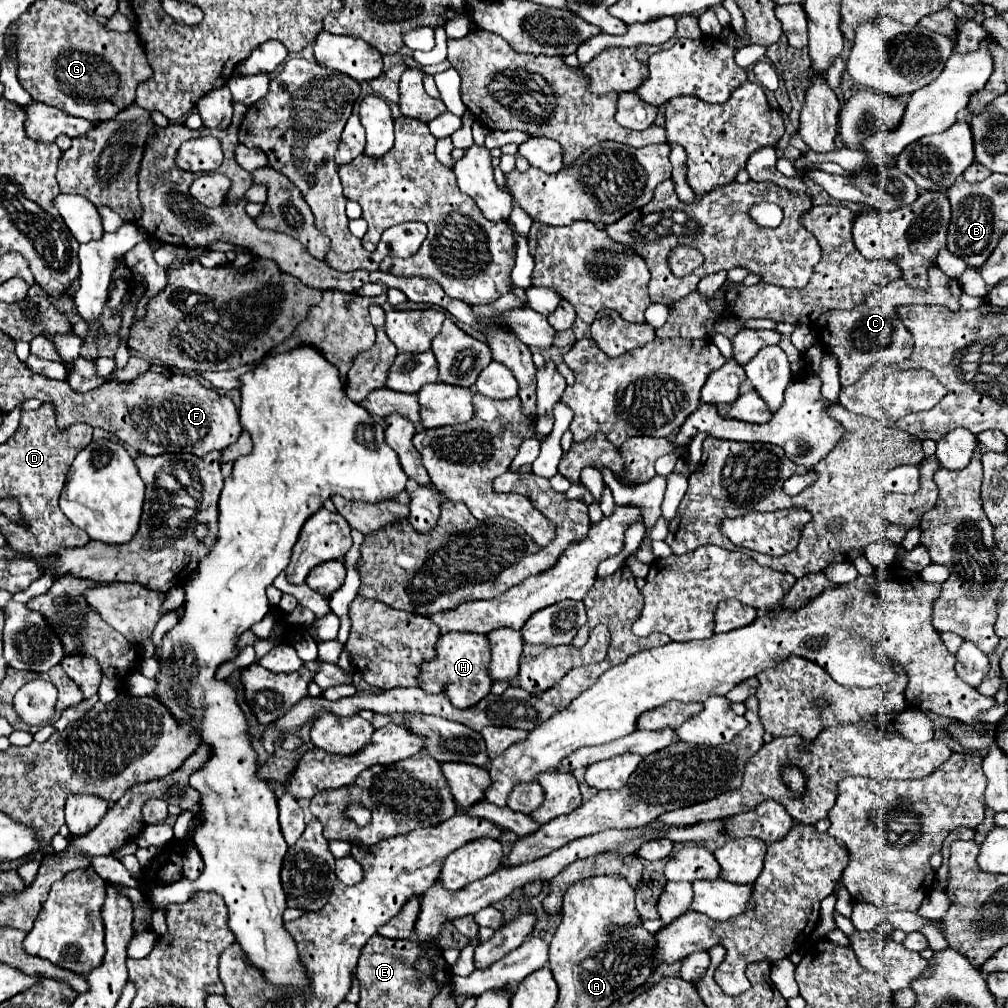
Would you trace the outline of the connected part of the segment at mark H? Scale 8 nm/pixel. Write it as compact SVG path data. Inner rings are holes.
M450 631L440 637L436 645L436 657L432 661L426 661L420 671L420 687L428 693L446 693L452 705L458 709L466 709L470 705L476 705L482 697L486 697L492 689L492 679L488 675L492 651L490 641L486 635L476 633L456 633Z

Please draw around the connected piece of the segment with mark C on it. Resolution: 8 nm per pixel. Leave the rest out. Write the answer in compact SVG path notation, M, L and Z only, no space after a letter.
M932 265L928 269L928 281L930 281L928 291L920 293L918 289L912 289L904 279L896 279L896 281L888 283L888 287L878 287L872 295L868 295L868 299L862 305L858 305L850 311L826 311L818 317L818 321L814 325L818 341L838 361L842 387L856 383L864 375L864 371L868 371L876 361L886 361L886 363L894 365L894 363L902 363L910 357L912 337L896 317L898 305L940 303L952 311L960 309L958 297L962 293L962 289L956 281L946 277L936 265Z

